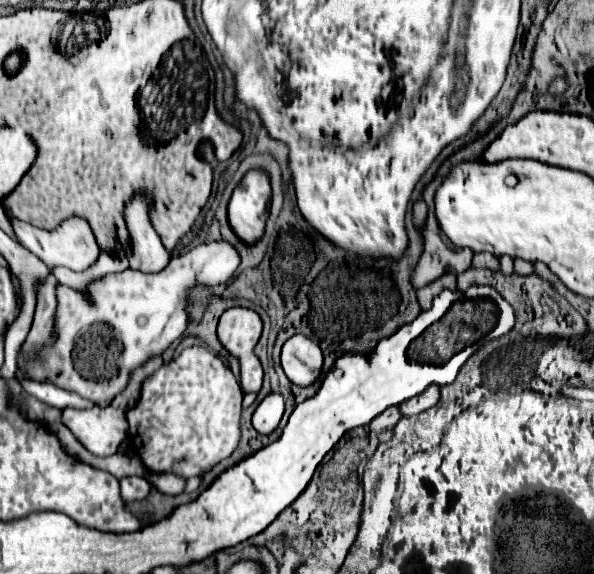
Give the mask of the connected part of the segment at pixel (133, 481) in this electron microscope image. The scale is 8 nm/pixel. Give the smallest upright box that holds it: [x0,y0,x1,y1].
[121,476,151,504]

